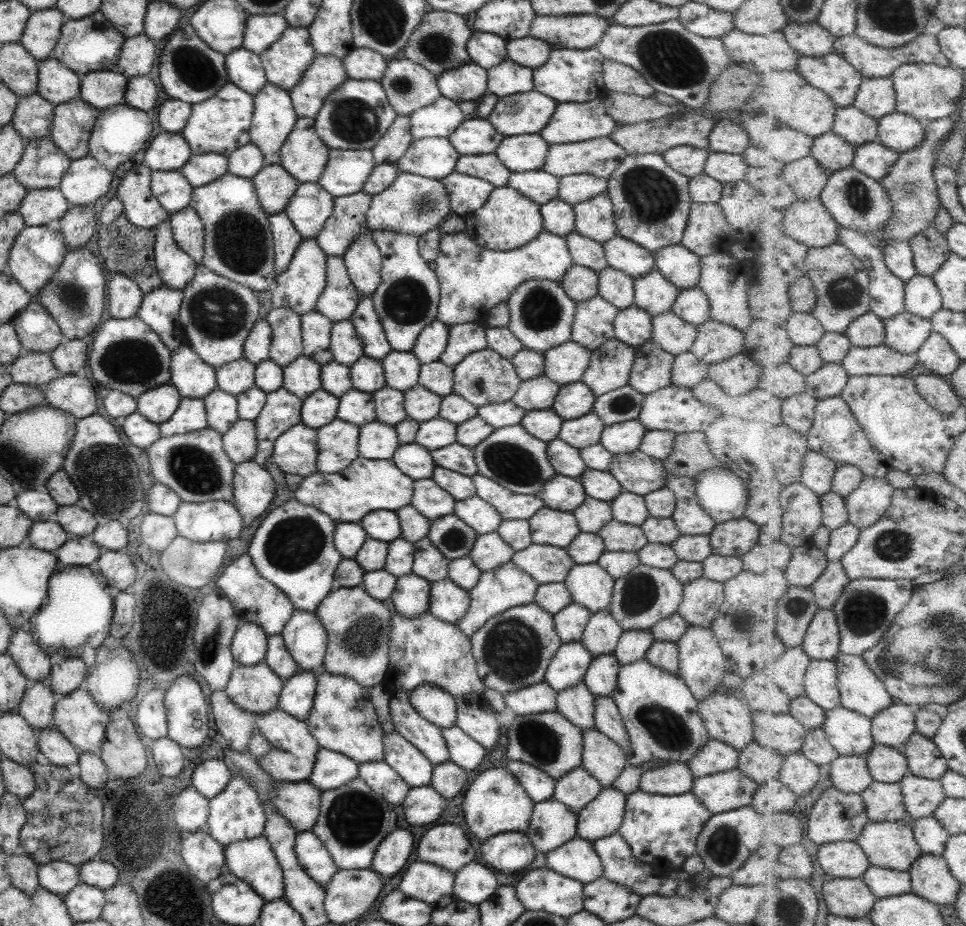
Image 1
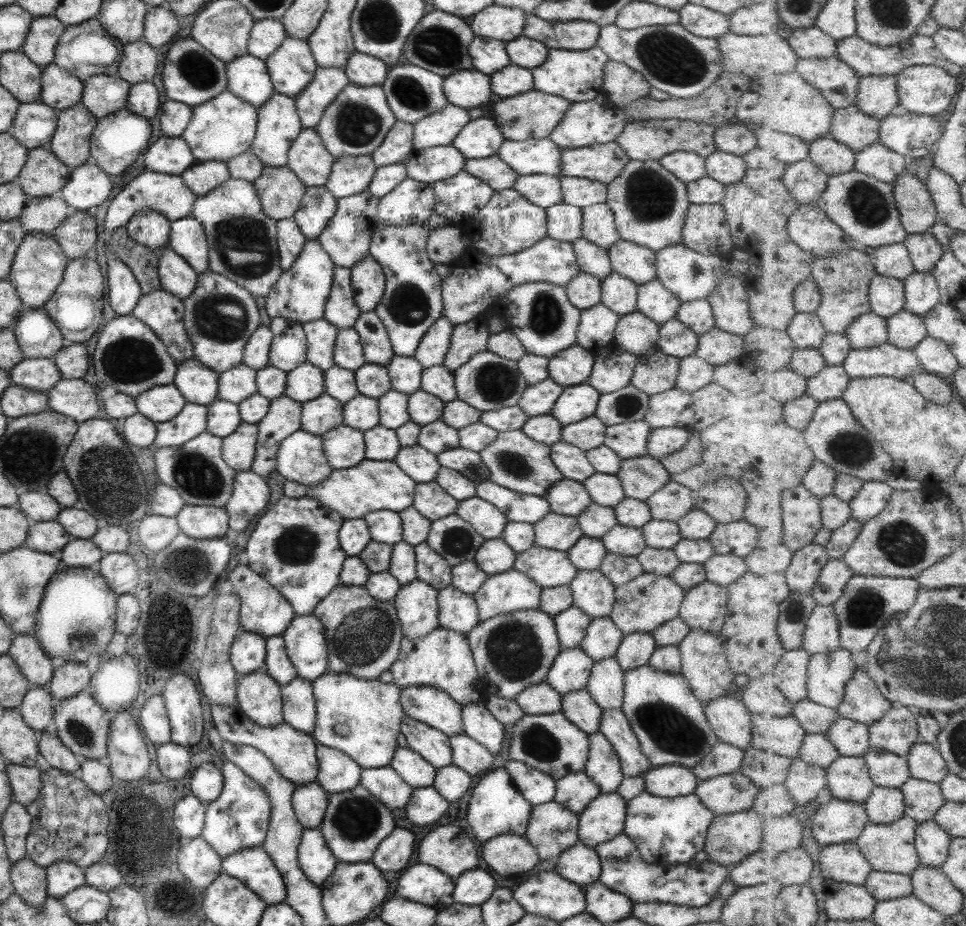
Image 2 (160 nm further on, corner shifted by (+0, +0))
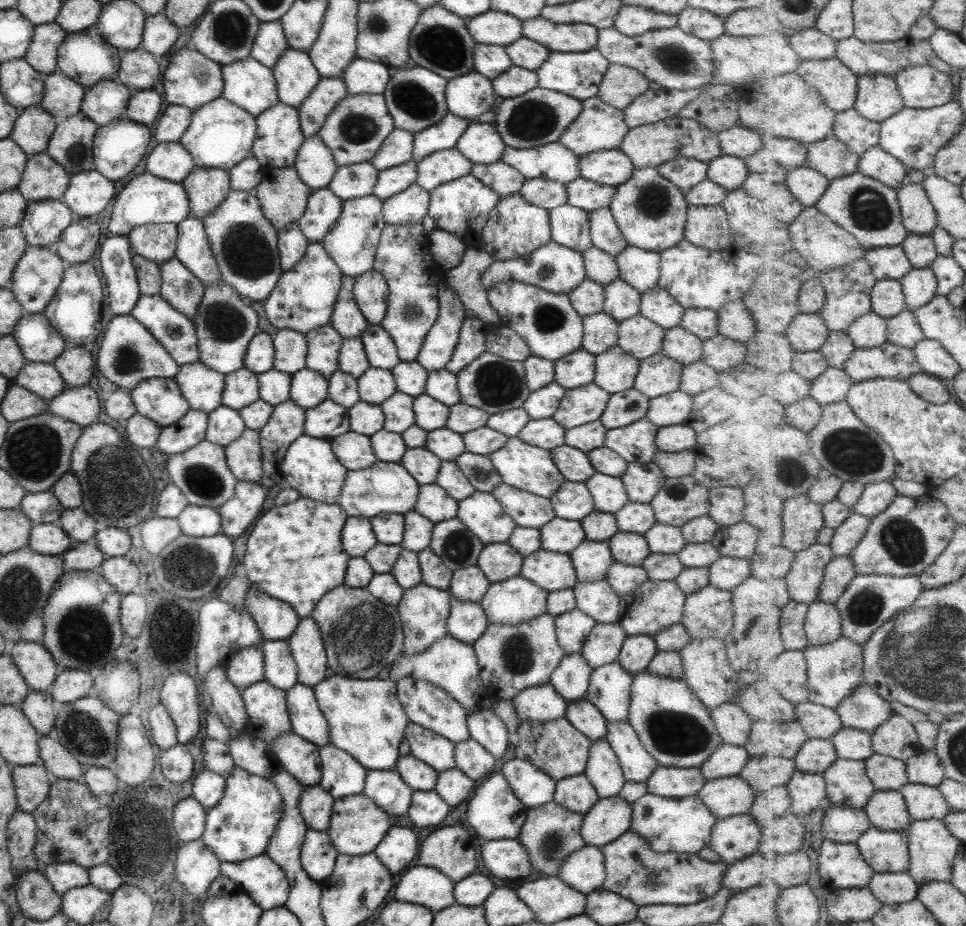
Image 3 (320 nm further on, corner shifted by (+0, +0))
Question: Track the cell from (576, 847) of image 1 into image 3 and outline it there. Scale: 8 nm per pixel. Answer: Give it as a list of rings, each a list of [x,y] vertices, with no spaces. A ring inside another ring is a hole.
[[[585,845],[569,854],[559,865],[557,878],[581,894],[589,894],[602,888],[604,866],[600,847]]]

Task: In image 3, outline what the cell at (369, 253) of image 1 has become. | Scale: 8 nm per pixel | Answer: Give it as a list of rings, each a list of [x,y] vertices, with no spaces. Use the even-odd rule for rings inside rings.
[[[374,270],[354,277],[354,302],[368,324],[380,325],[383,320],[387,310],[387,292],[385,279]]]

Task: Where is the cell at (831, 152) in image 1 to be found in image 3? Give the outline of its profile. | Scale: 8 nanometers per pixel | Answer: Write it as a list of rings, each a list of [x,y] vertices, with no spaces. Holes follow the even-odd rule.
[[[831,135],[825,140],[807,145],[807,167],[821,172],[830,179],[845,177],[858,172],[860,156],[847,143]]]

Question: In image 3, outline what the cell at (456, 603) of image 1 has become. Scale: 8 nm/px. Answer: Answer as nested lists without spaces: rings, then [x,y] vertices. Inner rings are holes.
[[[450,596],[450,611],[446,622],[448,636],[471,645],[483,635],[487,625],[487,617],[479,603],[461,602]]]

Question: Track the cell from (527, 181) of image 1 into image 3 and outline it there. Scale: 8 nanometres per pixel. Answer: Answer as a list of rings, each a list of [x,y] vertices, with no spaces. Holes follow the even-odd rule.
[[[541,178],[525,179],[518,193],[531,206],[552,209],[567,201],[565,185]]]

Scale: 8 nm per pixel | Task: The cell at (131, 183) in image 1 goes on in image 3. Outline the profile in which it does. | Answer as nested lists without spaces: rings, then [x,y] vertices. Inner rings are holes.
[[[175,224],[138,225],[126,235],[131,251],[153,260],[159,266],[174,257],[177,226]]]

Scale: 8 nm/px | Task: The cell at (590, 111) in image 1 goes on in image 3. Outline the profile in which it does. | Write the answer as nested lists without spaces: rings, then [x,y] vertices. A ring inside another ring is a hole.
[[[595,95],[582,101],[579,116],[560,134],[558,141],[579,158],[597,150],[617,149],[628,129],[622,110],[601,102]]]

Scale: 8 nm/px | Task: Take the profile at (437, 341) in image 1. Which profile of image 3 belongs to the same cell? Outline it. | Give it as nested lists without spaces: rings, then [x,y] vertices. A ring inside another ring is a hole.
[[[443,280],[437,284],[438,315],[420,346],[416,361],[428,373],[441,370],[449,362],[458,341],[467,311]]]

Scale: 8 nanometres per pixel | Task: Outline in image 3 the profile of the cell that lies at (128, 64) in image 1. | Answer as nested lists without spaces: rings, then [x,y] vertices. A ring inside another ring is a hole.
[[[138,47],[122,55],[117,72],[117,82],[126,86],[129,92],[147,90],[159,80],[159,66],[153,62],[151,54]]]

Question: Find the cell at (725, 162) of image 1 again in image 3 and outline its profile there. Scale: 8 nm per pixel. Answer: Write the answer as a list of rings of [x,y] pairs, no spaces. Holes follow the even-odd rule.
[[[720,155],[707,163],[706,180],[723,188],[726,193],[749,186],[748,169],[743,159],[726,155]]]

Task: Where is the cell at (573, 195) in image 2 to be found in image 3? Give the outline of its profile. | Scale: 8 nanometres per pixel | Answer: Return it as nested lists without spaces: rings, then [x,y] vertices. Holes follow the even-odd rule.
[[[581,177],[567,183],[565,190],[566,204],[588,213],[599,208],[608,208],[613,195],[615,195],[615,187],[599,185]]]

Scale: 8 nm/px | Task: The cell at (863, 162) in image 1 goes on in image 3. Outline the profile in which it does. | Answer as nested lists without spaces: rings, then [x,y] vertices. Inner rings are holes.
[[[877,145],[860,156],[858,172],[867,177],[876,178],[887,186],[899,190],[905,184],[908,170],[905,163]]]

